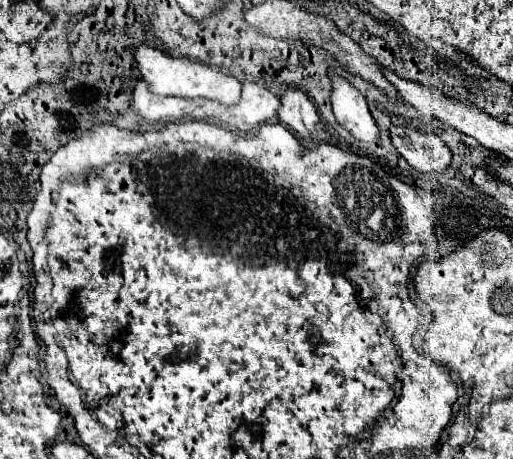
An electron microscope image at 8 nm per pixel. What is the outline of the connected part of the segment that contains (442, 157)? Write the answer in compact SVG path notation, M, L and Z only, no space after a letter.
M391 127L391 141L419 173L441 173L451 165L451 151L435 133Z

